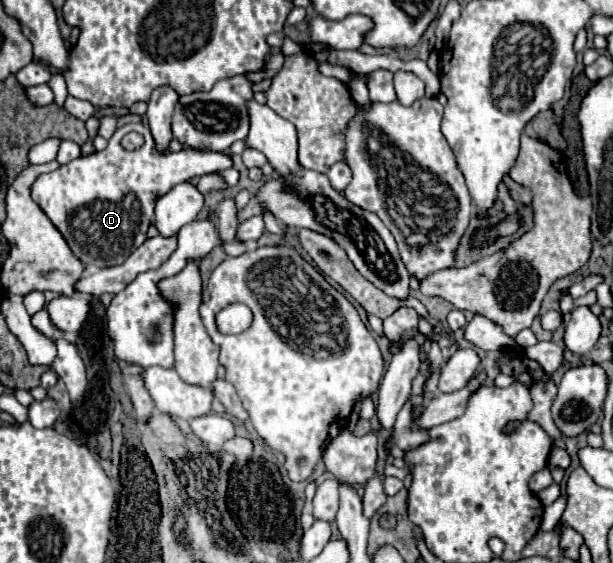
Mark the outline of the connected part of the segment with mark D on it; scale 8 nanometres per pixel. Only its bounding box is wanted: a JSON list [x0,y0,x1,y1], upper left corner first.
[32,123,232,269]

